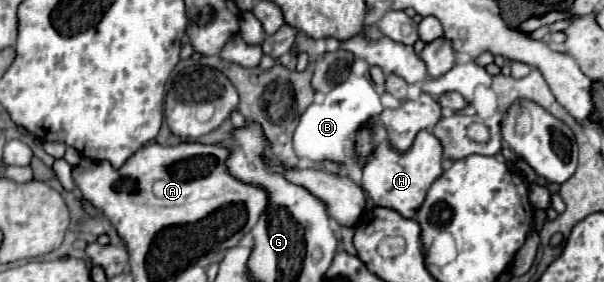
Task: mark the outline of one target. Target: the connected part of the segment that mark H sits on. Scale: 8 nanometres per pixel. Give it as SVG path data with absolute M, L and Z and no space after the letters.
M429 131L417 133L413 145L405 153L393 149L387 141L383 141L367 155L363 163L361 189L367 193L373 205L395 209L399 211L399 215L413 219L427 195L429 185L443 173L441 161L441 143Z

